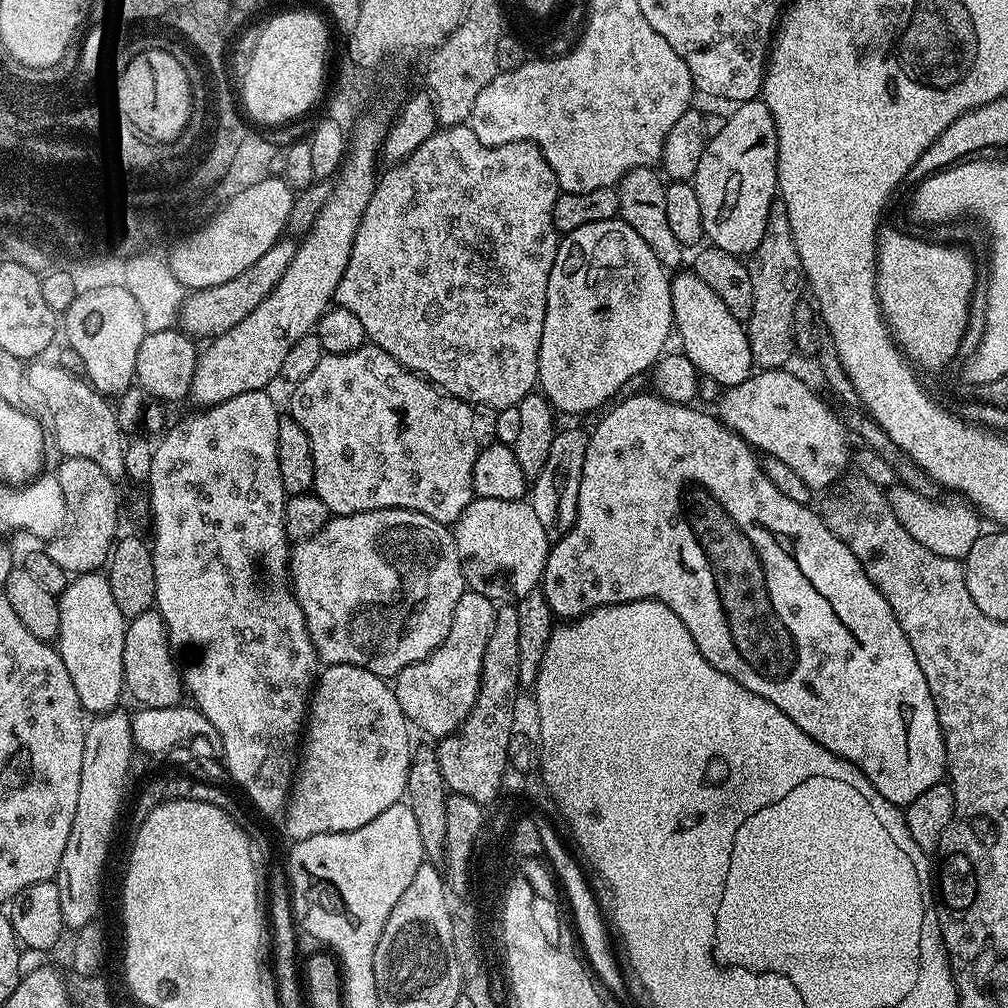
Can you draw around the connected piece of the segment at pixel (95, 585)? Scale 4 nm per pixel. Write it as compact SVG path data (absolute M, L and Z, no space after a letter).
M100 570L73 575L63 592L59 593L58 603L58 651L70 673L70 682L74 682L74 690L78 690L85 713L103 714L126 692L122 666L126 621L122 610L118 610L118 602L114 602L114 594L110 594L107 575Z

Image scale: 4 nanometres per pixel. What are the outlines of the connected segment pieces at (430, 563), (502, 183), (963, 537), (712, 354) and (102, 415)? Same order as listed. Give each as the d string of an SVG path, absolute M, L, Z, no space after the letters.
M387 508L386 510L370 510L369 512L355 512L349 516L333 515L314 538L299 541L291 549L288 562L292 592L296 595L298 606L306 618L306 626L310 638L316 647L316 655L325 665L353 664L359 668L370 670L375 676L395 678L404 667L419 660L426 659L435 648L450 634L451 618L458 600L466 591L464 567L461 564L459 550L455 546L453 529L447 524L434 522L434 518L426 518L426 514L418 514L401 508Z
M463 123L441 127L430 138L426 138L426 142L422 142L414 154L387 170L389 172L385 176L381 175L377 179L374 194L366 206L366 214L362 214L362 222L354 234L346 268L336 286L335 303L350 310L350 314L362 322L365 337L371 343L386 350L386 354L395 358L402 367L435 384L441 392L473 406L485 404L491 410L517 407L519 401L538 384L542 326L546 318L546 286L550 282L550 270L554 266L558 243L552 207L561 191L550 162L546 162L540 147L530 140L486 146L478 142L471 128Z
M902 483L887 489L887 493L894 516L898 518L898 522L902 522L902 527L918 542L922 542L926 550L934 550L934 554L942 554L942 558L963 561L970 554L970 546L974 546L974 542L978 542L982 534L981 517L971 507L951 508L944 504L943 499L924 498Z
M677 271L671 277L672 285L670 286L672 322L675 335L677 337L680 335L681 345L679 344L679 347L684 355L690 358L690 362L694 362L694 366L701 376L715 378L718 383L724 385L725 389L746 382L746 378L753 375L754 372L747 327L741 320L734 318L734 314L730 314L730 310L726 310L726 302L722 302L722 298L718 298L718 294L714 294L714 290L710 290L710 286L706 286L706 282L702 282L702 278L698 278L695 271L684 271Z
M44 362L27 365L28 386L35 395L37 392L44 399L44 404L48 407L48 416L52 419L50 436L51 439L52 436L56 439L60 456L92 459L115 482L126 477L126 436L120 431L116 421L115 407L75 371L62 368L56 362L40 363Z

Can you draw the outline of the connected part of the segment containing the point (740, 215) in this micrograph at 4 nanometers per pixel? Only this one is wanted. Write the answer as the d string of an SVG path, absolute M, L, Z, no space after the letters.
M763 99L745 100L733 108L728 121L705 143L694 187L702 206L705 237L715 247L744 258L762 242L770 206L778 196L778 134Z

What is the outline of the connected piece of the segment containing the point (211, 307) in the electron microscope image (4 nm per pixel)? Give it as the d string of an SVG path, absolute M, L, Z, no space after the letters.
M288 238L281 239L270 250L266 250L266 254L262 254L262 258L254 262L254 266L246 266L246 270L242 270L238 278L230 278L230 282L222 282L218 286L189 291L185 295L184 305L180 307L179 327L193 338L215 338L226 334L226 330L234 330L234 326L238 326L238 322L242 322L242 318L246 318L246 314L250 314L250 310L254 310L258 302L266 299L274 286L278 286L296 250L295 243L291 244Z

